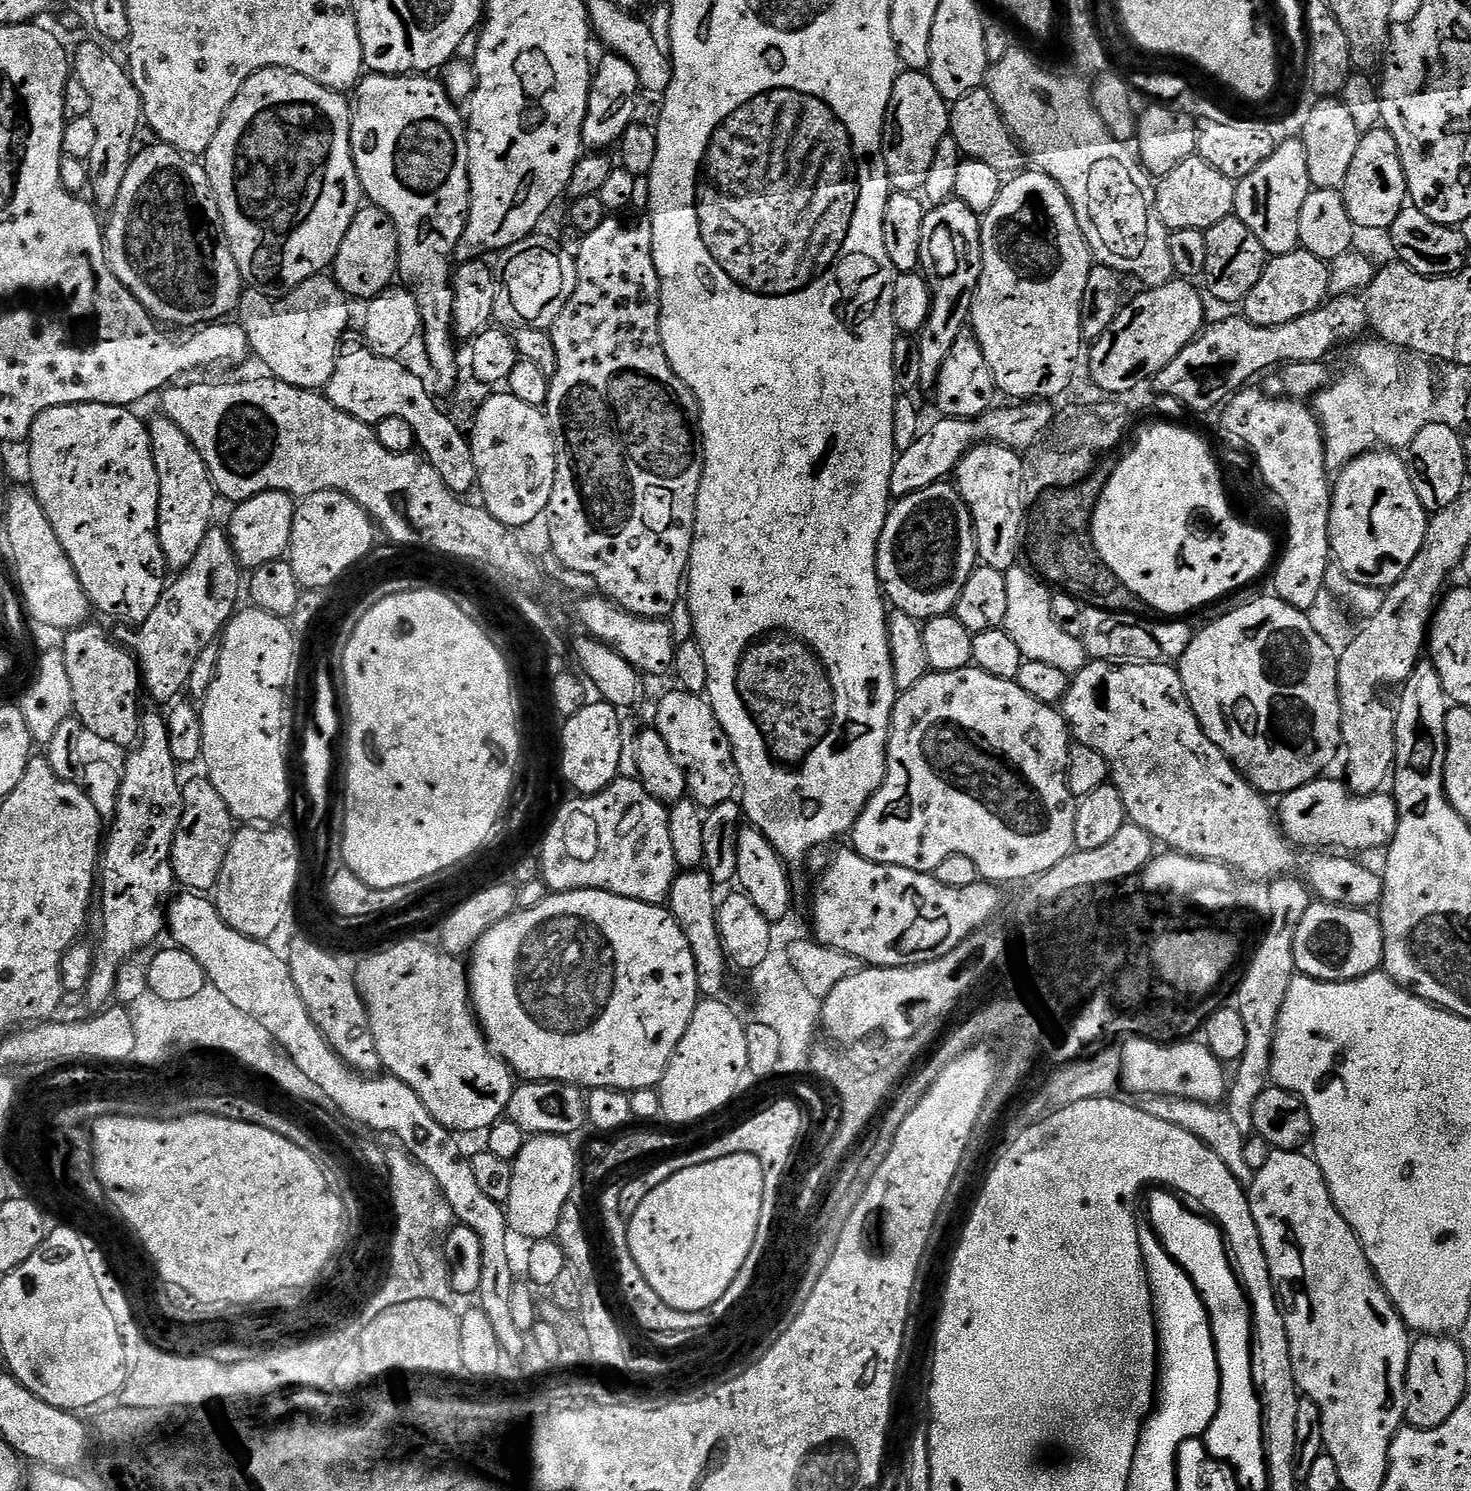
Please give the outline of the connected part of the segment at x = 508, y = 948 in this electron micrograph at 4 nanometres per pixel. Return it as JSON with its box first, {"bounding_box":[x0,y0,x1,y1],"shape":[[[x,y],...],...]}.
{"bounding_box":[468,890,702,1094],"shape":[[[578,890],[549,894],[533,908],[512,912],[502,922],[490,926],[473,944],[468,969],[468,990],[472,994],[472,1007],[480,1030],[496,1055],[501,1056],[521,1081],[553,1080],[575,1084],[577,1088],[613,1088],[629,1094],[643,1088],[656,1088],[666,1074],[670,1058],[694,1018],[694,1010],[702,997],[698,990],[698,974],[694,970],[694,954],[690,954],[690,942],[678,926],[667,907],[631,900],[602,890]]]}

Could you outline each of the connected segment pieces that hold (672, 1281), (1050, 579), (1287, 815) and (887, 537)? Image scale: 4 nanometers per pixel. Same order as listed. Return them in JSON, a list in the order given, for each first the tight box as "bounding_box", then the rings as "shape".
[{"bounding_box":[627,1154,763,1312],"shape":[[[730,1154],[714,1162],[702,1162],[702,1166],[690,1166],[674,1178],[666,1178],[662,1186],[654,1186],[642,1201],[642,1206],[627,1217],[628,1245],[638,1270],[654,1286],[654,1294],[683,1312],[701,1312],[726,1294],[745,1265],[758,1234],[759,1219],[762,1218],[763,1204],[762,1162],[750,1154]]]},{"bounding_box":[1026,466,1142,614],"shape":[[[1103,466],[1097,467],[1087,479],[1078,484],[1070,485],[1068,488],[1054,488],[1044,492],[1026,516],[1026,560],[1033,569],[1049,585],[1055,586],[1059,591],[1066,592],[1080,601],[1081,605],[1089,608],[1101,608],[1111,612],[1131,612],[1133,614],[1141,611],[1142,605],[1139,598],[1126,587],[1102,562],[1098,550],[1092,541],[1092,512],[1096,509],[1096,504],[1100,501],[1100,495],[1104,489],[1104,484],[1108,481],[1109,469]]]},{"bounding_box":[1278,779,1400,854],"shape":[[[1314,779],[1298,786],[1298,790],[1285,792],[1279,797],[1278,823],[1281,833],[1301,849],[1343,850],[1348,854],[1372,852],[1375,848],[1387,849],[1400,821],[1395,799],[1388,794],[1358,796],[1348,789],[1343,779],[1324,779]]]},{"bounding_box":[876,483,977,622],"shape":[[[955,483],[931,484],[914,494],[899,497],[889,507],[886,526],[876,547],[876,573],[883,595],[895,611],[910,614],[910,618],[921,622],[949,615],[962,594],[962,586],[966,586],[966,578],[970,578],[977,566],[976,531],[972,528],[972,515]]]}]

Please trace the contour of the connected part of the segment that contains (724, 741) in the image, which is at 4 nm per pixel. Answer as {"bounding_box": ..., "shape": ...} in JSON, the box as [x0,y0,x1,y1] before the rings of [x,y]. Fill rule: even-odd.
{"bounding_box":[656,691,740,810],"shape":[[[675,691],[666,693],[656,704],[656,732],[662,734],[674,762],[682,766],[688,783],[688,796],[693,803],[701,810],[722,806],[722,802],[733,799],[740,788],[740,771],[734,762],[730,738],[726,738],[722,722],[718,722],[712,705],[703,695]]]}

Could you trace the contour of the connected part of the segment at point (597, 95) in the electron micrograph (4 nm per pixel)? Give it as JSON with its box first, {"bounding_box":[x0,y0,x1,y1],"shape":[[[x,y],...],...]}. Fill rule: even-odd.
{"bounding_box":[582,54,642,150],"shape":[[[619,54],[604,55],[608,56],[602,57],[601,60],[599,57],[598,67],[592,78],[592,89],[588,95],[588,105],[586,106],[586,122],[582,122],[582,145],[588,150],[615,149],[619,145],[620,139],[626,134],[628,127],[637,119],[638,105],[642,100],[642,89],[636,67],[626,57]]]}

